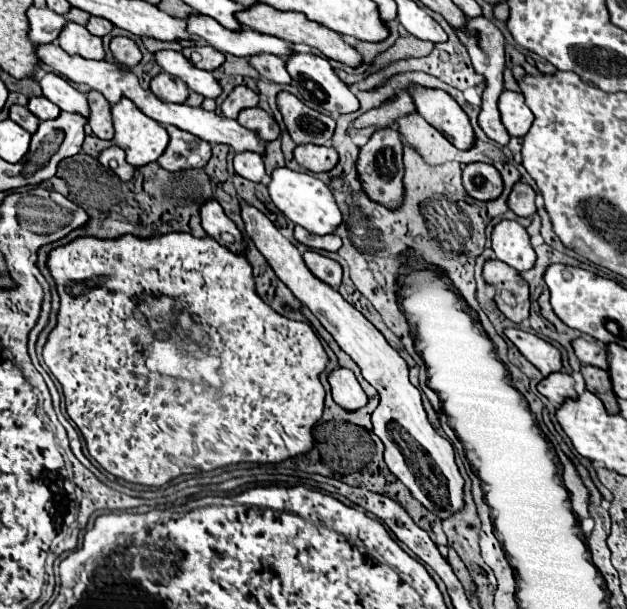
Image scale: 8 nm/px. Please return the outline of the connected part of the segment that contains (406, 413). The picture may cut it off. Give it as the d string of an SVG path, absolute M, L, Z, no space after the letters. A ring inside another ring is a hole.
M240 201L240 215L244 219L248 237L266 257L280 281L284 281L286 287L294 293L294 297L300 299L318 317L324 329L340 345L340 349L346 351L360 367L362 377L380 393L380 405L372 413L372 425L374 433L384 443L384 461L388 469L436 517L448 519L454 513L462 511L464 479L454 461L454 449L448 439L440 437L432 429L422 405L420 389L416 389L408 379L406 361L354 305L350 305L336 289L332 289L324 281L318 281L318 277L314 277L306 269L302 253L296 249L296 245L292 245L262 211L258 211L246 201Z

